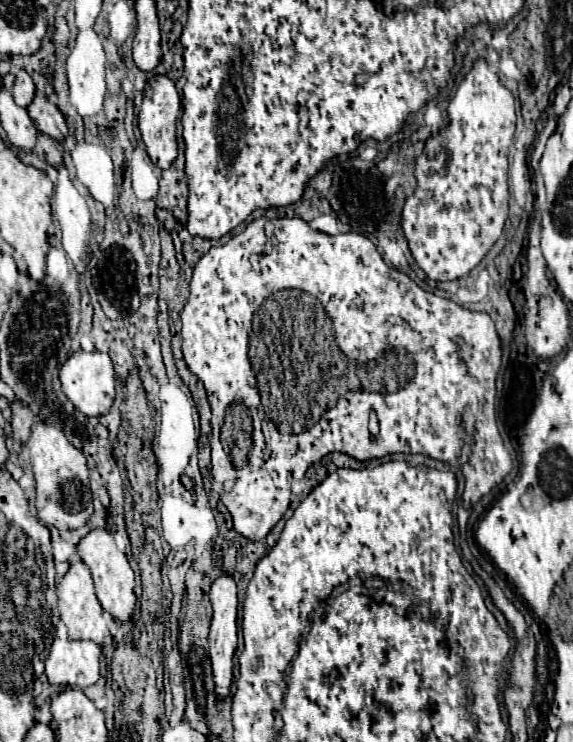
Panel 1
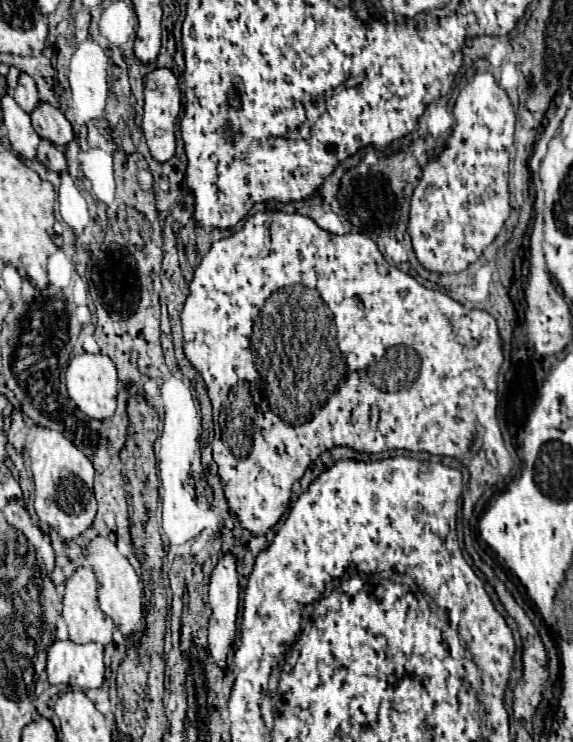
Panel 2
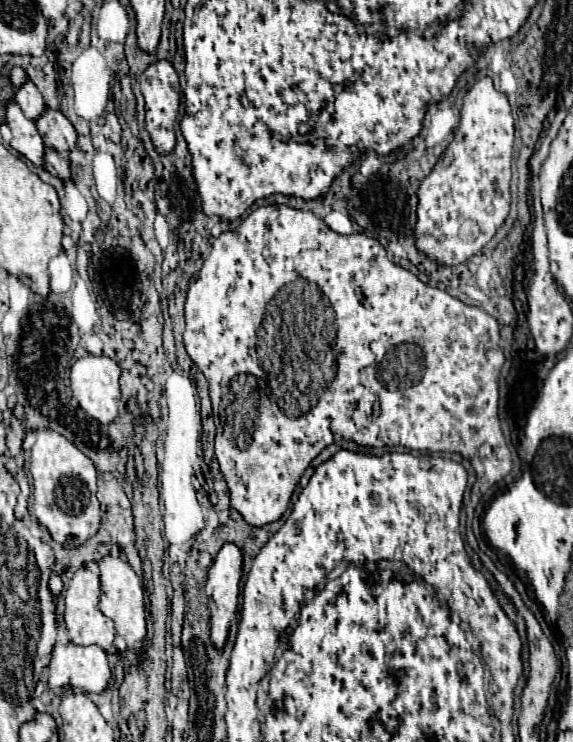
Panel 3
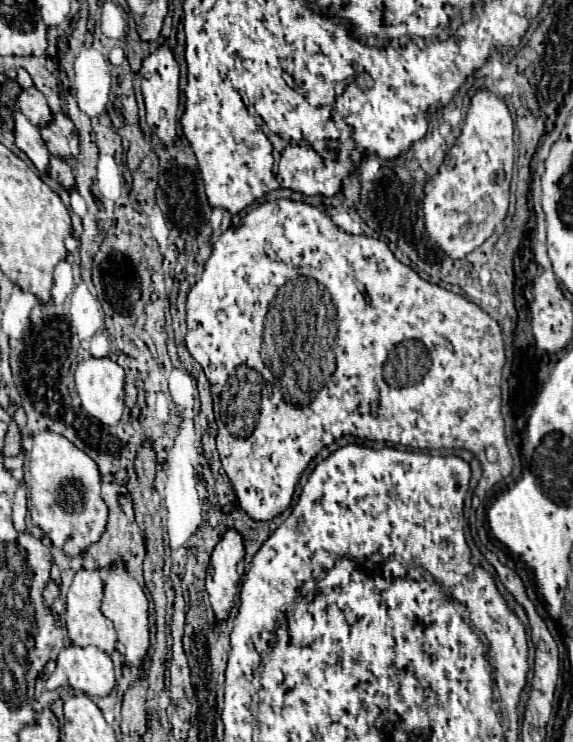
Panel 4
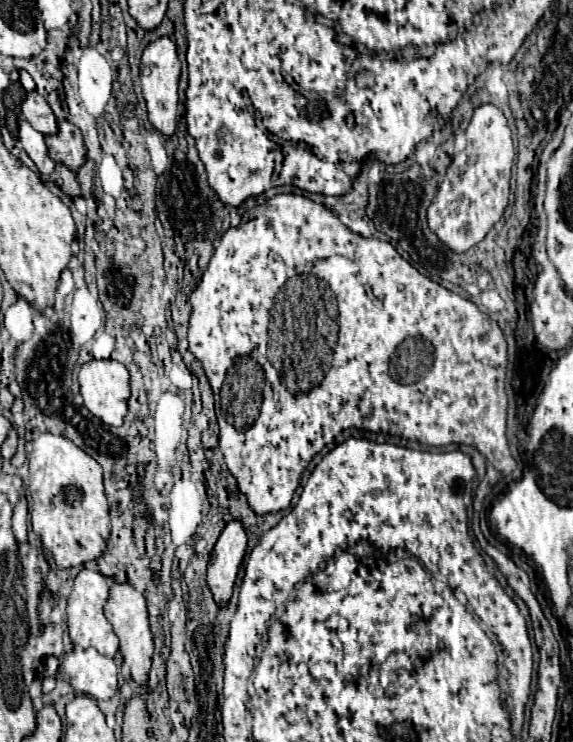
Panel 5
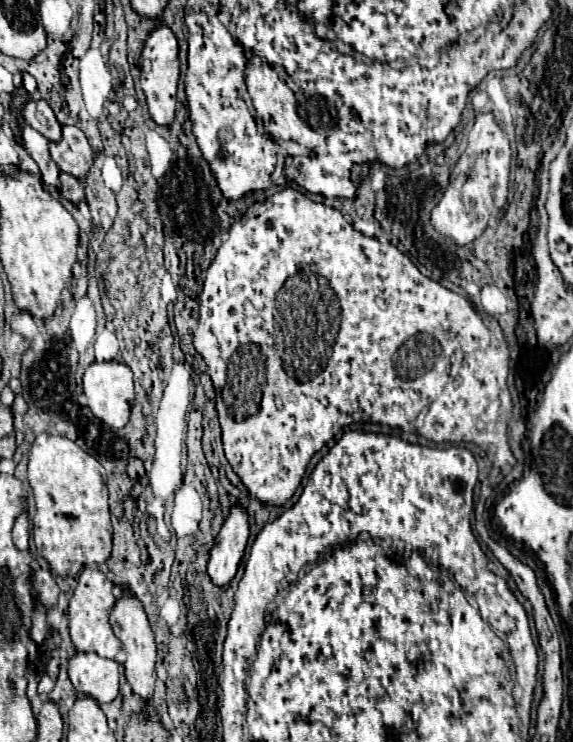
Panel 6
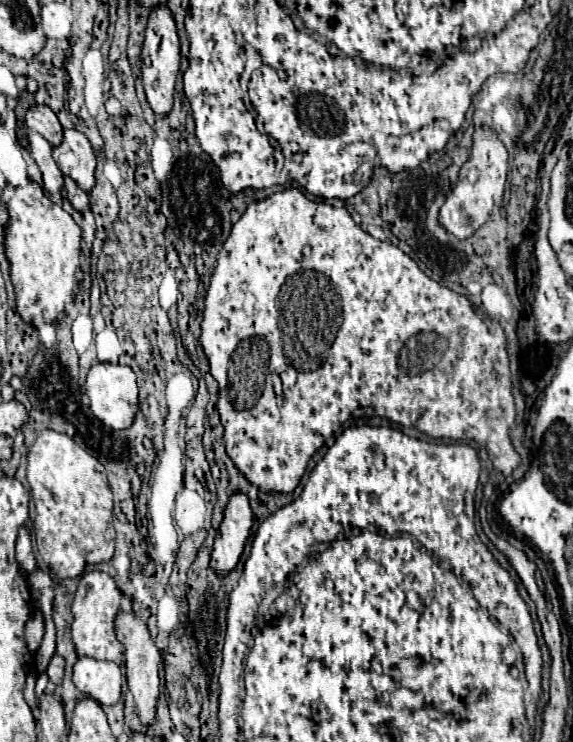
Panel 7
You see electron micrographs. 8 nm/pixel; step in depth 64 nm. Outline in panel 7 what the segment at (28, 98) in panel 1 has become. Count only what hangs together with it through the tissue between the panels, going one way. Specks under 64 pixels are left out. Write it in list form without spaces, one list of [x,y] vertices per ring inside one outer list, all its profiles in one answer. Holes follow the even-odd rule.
[[[34,106],[26,114],[26,126],[38,134],[42,134],[52,146],[60,146],[62,142],[62,126],[56,114],[48,106]]]

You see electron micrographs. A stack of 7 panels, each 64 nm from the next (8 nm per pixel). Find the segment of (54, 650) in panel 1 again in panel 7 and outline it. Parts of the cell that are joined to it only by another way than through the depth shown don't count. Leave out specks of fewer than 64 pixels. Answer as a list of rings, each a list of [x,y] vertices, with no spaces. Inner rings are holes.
[[[78,658],[72,680],[80,692],[98,700],[102,706],[114,706],[122,696],[122,672],[108,660]]]

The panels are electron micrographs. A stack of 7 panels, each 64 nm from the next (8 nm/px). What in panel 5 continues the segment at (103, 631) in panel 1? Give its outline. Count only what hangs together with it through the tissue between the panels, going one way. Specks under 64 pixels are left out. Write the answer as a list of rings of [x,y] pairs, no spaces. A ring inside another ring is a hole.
[[[82,568],[76,576],[74,590],[68,596],[68,630],[74,646],[80,648],[96,648],[100,654],[114,658],[118,652],[118,636],[114,634],[110,622],[104,616],[104,604],[108,602],[108,580],[98,570]]]

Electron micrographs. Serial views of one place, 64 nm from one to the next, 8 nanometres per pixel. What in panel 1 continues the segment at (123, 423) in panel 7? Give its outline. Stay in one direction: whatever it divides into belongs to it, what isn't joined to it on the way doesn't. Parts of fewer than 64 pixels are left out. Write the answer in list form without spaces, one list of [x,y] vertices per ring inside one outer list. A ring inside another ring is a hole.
[[[102,352],[72,354],[60,368],[60,382],[68,400],[86,416],[102,416],[110,412],[114,396],[116,396],[116,374],[108,354],[102,354]]]

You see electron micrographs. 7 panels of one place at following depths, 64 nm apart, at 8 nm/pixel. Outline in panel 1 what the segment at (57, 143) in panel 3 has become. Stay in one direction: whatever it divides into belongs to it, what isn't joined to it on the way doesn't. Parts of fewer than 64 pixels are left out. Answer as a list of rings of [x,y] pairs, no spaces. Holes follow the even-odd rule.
[[[36,96],[32,100],[32,104],[28,106],[28,114],[34,122],[34,126],[38,128],[38,132],[48,134],[50,138],[54,138],[56,142],[62,142],[68,134],[68,124],[66,118],[62,116],[62,112],[50,104],[46,98]]]

